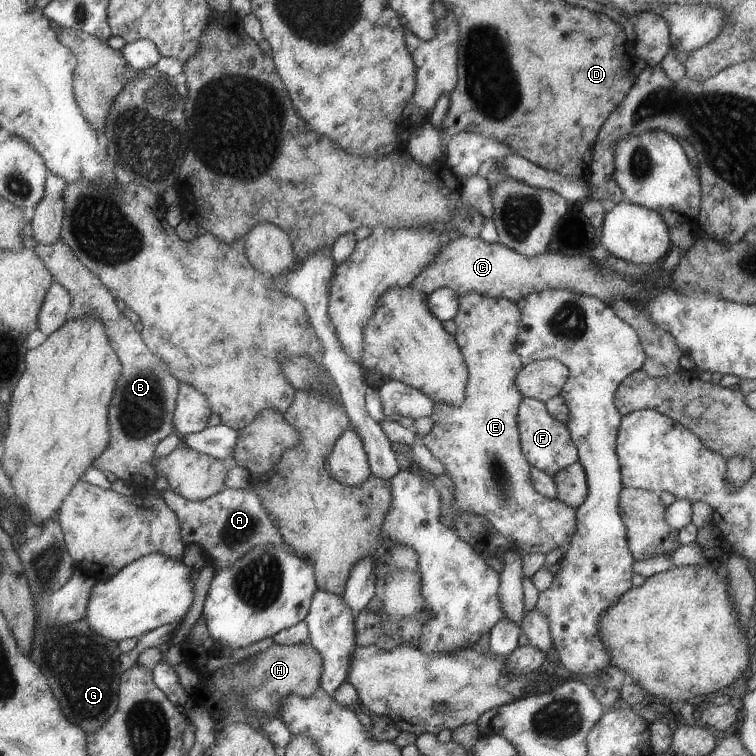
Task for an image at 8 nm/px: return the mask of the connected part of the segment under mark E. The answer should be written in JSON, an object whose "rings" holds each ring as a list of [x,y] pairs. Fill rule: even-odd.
{"rings":[[[469,291],[459,296],[458,310],[452,320],[455,325],[453,336],[458,341],[469,372],[469,380],[464,389],[466,398],[461,407],[434,403],[434,411],[429,416],[433,426],[422,436],[422,444],[444,466],[446,475],[452,480],[454,506],[457,509],[463,506],[463,510],[482,516],[520,554],[541,552],[545,555],[555,548],[559,548],[564,554],[570,548],[577,528],[577,513],[562,501],[545,498],[534,489],[530,479],[531,466],[523,456],[521,437],[517,431],[517,406],[523,396],[514,379],[524,363],[514,349],[520,326],[518,305],[505,297],[488,297]]]}

